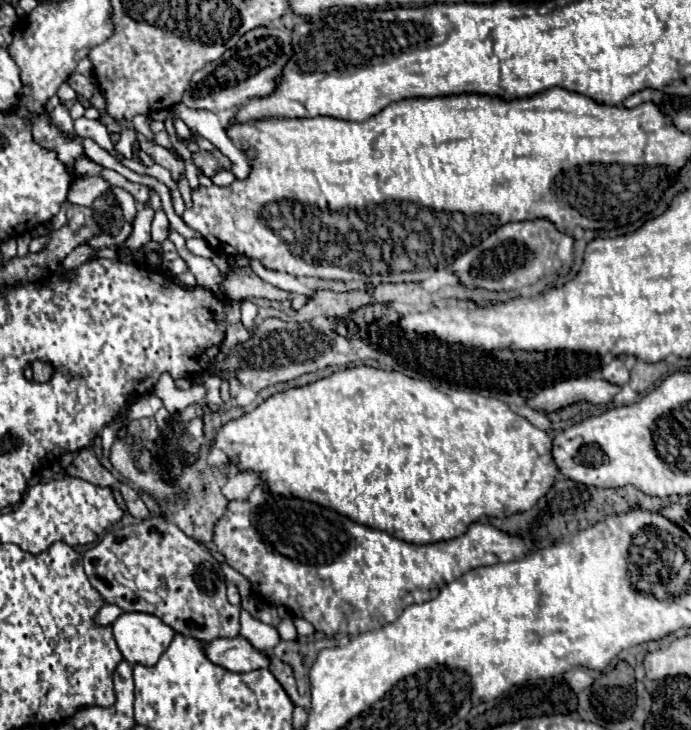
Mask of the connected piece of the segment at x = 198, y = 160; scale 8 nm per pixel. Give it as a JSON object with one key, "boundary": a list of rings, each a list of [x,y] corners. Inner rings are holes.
{"boundary":[[[214,148],[212,152],[206,152],[206,150],[192,152],[192,162],[208,178],[212,178],[220,170],[230,170],[232,168],[232,162],[218,148]]]}

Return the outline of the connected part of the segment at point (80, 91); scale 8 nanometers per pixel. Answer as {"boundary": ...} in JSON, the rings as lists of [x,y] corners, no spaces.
{"boundary":[[[72,74],[72,76],[70,76],[70,80],[68,80],[68,84],[76,90],[78,98],[82,98],[82,100],[90,100],[90,98],[92,98],[92,94],[98,90],[98,86],[96,86],[96,80],[94,80],[94,78],[80,76],[80,74]]]}

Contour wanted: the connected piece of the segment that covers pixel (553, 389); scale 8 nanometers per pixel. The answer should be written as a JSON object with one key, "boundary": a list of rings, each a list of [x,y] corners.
{"boundary":[[[572,378],[542,388],[536,396],[526,400],[526,406],[530,406],[536,412],[550,414],[576,402],[590,402],[596,406],[608,404],[618,392],[620,386],[610,384],[602,378]]]}

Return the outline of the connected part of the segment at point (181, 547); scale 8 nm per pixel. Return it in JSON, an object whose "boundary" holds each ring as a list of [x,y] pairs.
{"boundary":[[[152,516],[138,524],[108,532],[94,548],[86,550],[84,572],[104,602],[116,604],[124,612],[154,614],[166,626],[184,636],[194,636],[210,642],[216,638],[236,638],[240,634],[240,608],[226,600],[226,580],[218,560],[206,550],[206,546],[186,536],[178,526],[166,522],[162,516]]]}

